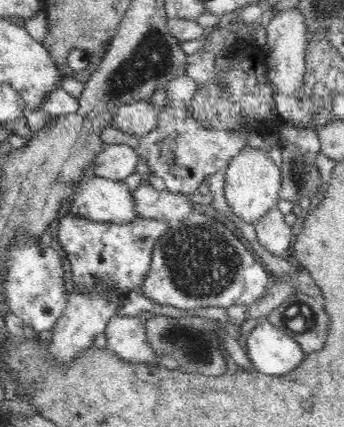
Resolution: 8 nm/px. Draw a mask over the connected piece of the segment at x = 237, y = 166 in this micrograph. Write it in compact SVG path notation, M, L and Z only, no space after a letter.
M245 147L241 149L229 162L224 172L224 196L228 206L234 214L247 222L255 225L265 216L269 209L277 207L279 194L282 187L282 174L269 157L268 153L259 148Z

